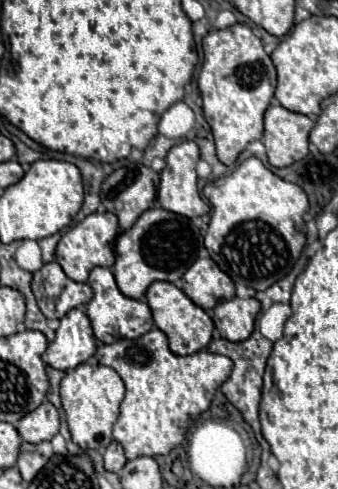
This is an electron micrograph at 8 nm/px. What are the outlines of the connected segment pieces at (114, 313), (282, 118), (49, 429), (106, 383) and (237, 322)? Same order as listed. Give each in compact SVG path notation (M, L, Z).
M94 267L90 271L88 285L94 289L92 301L86 305L86 315L92 321L92 329L98 341L102 343L114 343L116 339L138 339L140 335L148 333L154 327L154 319L150 313L150 307L146 301L140 299L130 299L120 293L114 275L106 267Z
M270 105L264 115L264 139L272 167L288 167L308 155L308 133L314 121L306 115Z
M44 401L38 409L24 415L18 423L18 433L28 443L40 443L52 439L60 429L60 417L50 401Z
M86 361L70 371L66 371L60 385L62 407L66 413L66 421L70 427L72 441L78 443L84 451L108 447L112 441L112 425L118 419L118 409L124 399L124 383L120 375L106 365Z
M228 299L218 303L214 307L212 321L220 335L228 341L244 341L254 331L256 315L260 313L260 301L258 299Z

